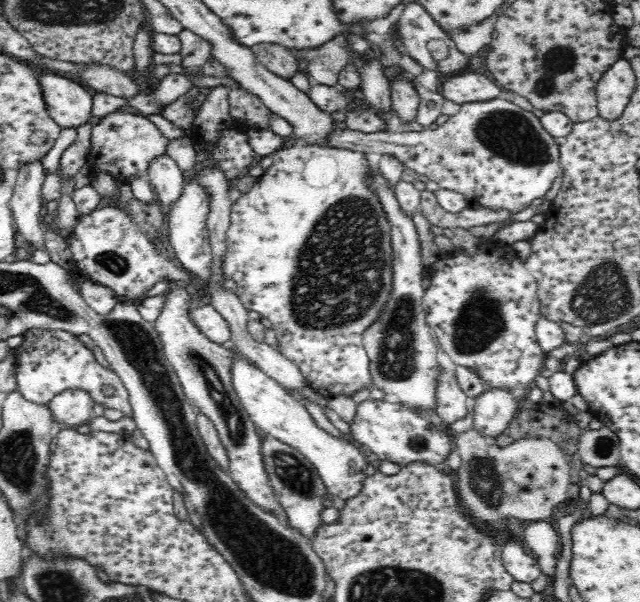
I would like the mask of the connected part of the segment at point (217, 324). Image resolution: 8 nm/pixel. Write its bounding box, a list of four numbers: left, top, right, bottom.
[191,305,231,344]

